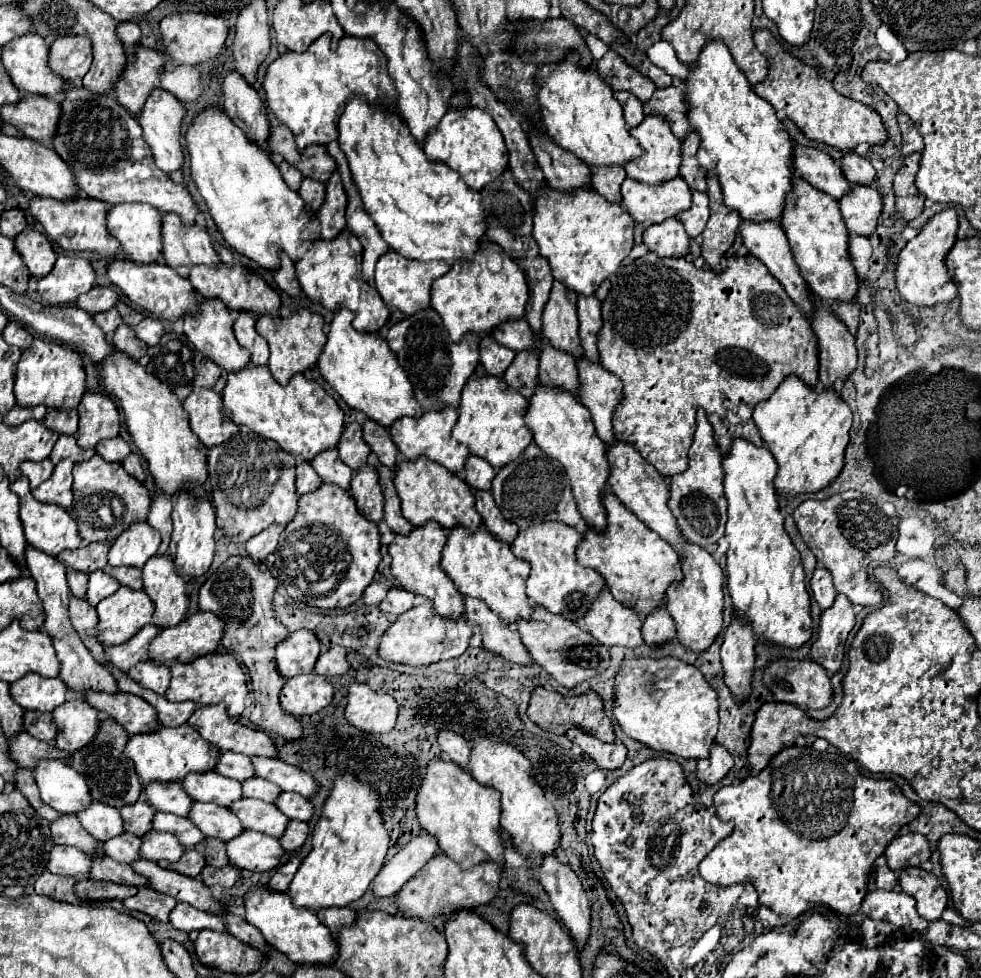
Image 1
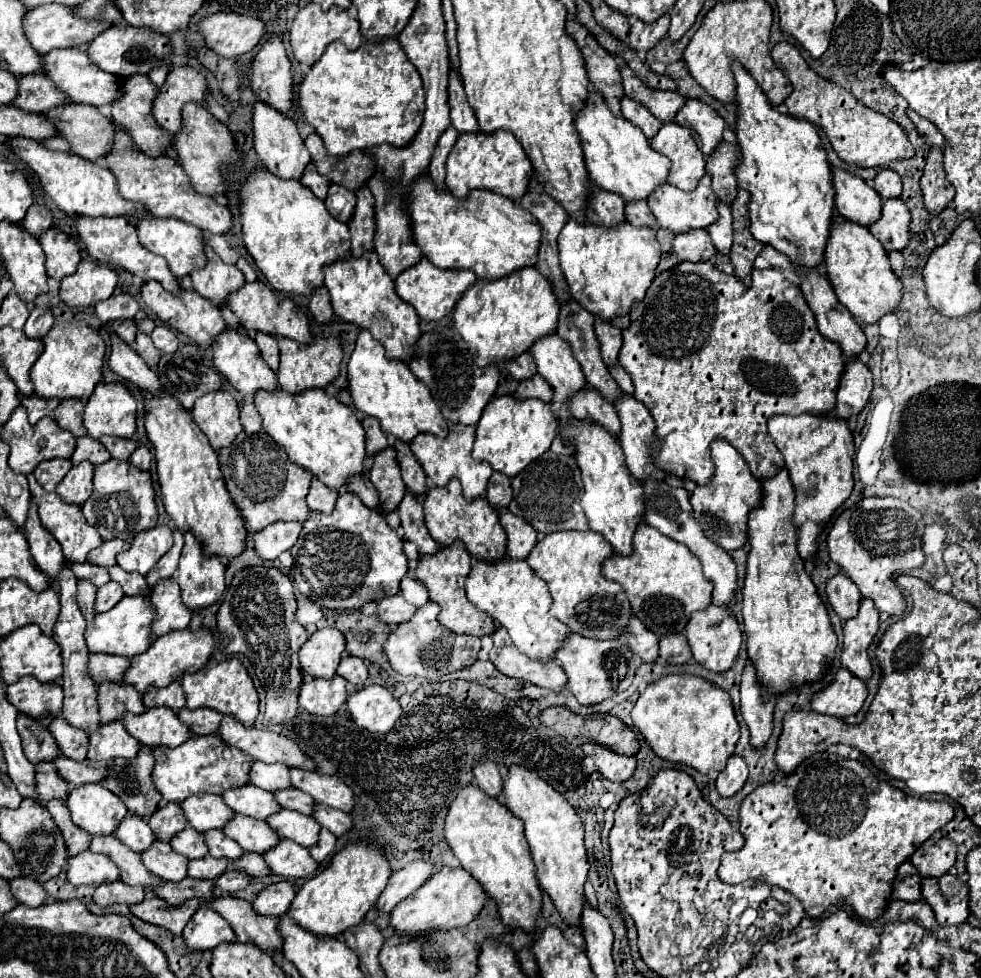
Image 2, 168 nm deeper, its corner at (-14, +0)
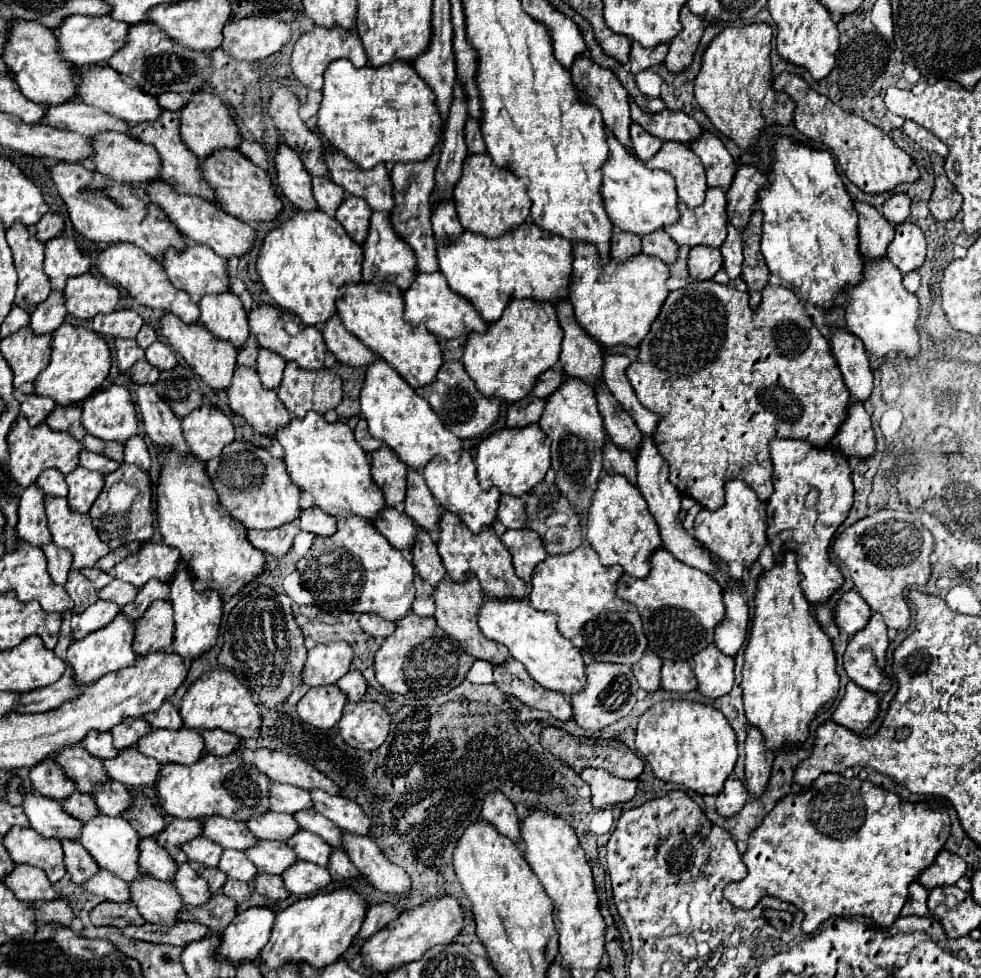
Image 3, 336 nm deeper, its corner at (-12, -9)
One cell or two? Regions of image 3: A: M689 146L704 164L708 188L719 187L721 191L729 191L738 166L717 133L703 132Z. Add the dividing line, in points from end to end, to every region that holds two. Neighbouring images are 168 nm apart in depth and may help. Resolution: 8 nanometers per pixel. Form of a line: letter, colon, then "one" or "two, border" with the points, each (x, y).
A: one

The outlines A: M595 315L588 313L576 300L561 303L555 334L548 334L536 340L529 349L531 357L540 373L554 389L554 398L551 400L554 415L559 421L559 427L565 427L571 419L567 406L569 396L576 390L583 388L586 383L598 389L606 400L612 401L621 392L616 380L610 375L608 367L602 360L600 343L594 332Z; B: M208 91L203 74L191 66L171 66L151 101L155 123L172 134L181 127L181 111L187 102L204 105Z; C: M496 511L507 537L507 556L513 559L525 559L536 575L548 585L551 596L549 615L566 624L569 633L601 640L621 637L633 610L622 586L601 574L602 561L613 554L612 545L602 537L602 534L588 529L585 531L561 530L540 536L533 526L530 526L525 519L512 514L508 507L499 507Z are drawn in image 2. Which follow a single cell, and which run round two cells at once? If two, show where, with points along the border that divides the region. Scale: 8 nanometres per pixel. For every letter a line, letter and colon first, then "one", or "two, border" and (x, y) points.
A: two, border (555, 333), (569, 345), (571, 354), (579, 364), (587, 382)
B: one
C: two, border (540, 536), (534, 542), (526, 558)

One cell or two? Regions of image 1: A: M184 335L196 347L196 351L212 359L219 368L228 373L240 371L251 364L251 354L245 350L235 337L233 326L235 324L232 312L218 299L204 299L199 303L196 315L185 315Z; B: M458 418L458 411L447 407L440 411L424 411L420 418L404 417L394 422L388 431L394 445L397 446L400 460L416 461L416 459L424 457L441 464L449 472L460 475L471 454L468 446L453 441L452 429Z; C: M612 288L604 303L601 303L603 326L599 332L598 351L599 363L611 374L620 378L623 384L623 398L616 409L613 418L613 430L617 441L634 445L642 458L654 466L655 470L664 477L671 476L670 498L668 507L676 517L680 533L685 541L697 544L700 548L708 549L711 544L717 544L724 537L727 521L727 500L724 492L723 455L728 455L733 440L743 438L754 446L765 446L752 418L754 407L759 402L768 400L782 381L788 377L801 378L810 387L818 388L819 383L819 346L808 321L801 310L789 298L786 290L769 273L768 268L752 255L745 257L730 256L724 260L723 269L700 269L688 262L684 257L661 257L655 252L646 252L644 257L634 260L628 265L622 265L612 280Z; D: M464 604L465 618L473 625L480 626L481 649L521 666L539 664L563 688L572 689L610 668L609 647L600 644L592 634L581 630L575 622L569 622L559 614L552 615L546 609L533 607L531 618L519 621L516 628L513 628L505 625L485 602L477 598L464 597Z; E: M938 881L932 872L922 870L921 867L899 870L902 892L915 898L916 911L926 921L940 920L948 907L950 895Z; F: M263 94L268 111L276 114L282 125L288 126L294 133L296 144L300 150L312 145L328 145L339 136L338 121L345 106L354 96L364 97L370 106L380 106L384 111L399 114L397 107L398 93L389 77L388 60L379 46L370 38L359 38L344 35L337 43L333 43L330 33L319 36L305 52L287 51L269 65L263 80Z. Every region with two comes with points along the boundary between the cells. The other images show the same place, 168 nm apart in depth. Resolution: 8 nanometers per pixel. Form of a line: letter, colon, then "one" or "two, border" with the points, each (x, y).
A: one
B: one
C: two, border (723, 454), (713, 438), (706, 414), (699, 408), (687, 451), (687, 467), (671, 477)
D: two, border (516, 628), (521, 643), (534, 662)
E: one
F: one

